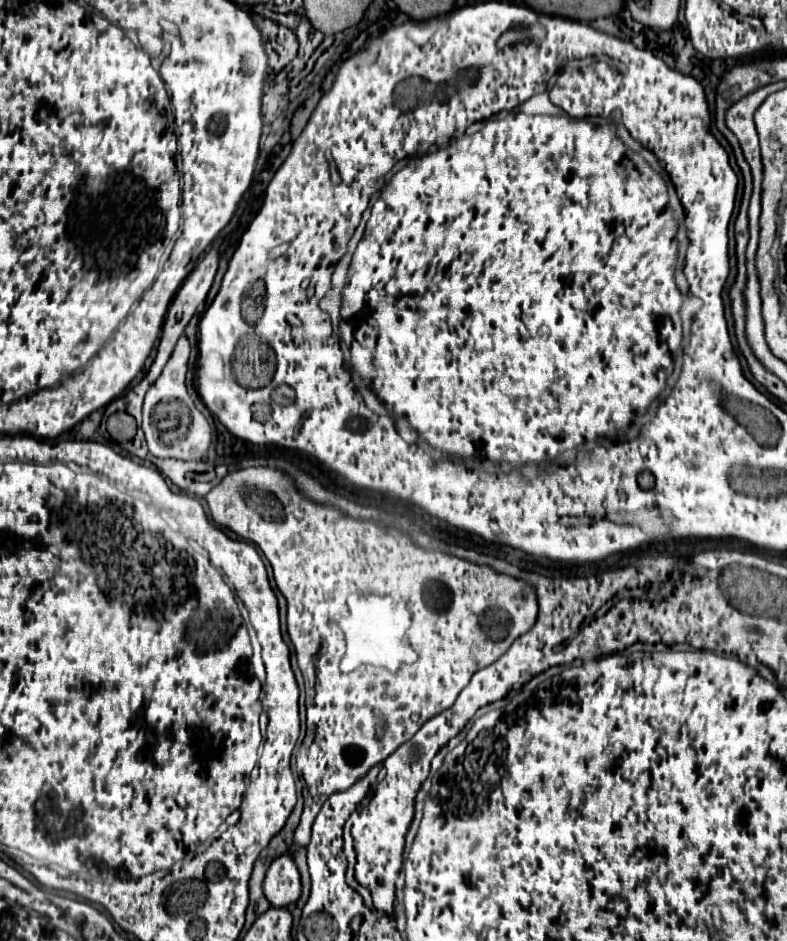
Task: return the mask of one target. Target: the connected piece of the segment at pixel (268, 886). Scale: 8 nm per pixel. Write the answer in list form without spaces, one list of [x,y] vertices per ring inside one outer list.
[[[292,854],[278,856],[264,878],[264,894],[272,906],[288,906],[300,896],[300,874]]]

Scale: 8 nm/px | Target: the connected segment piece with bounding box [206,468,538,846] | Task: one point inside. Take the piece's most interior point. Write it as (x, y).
(319, 556)

